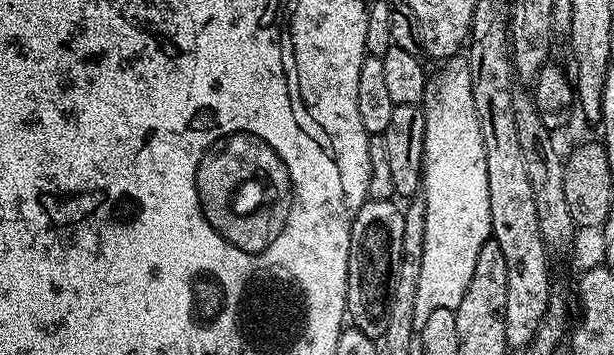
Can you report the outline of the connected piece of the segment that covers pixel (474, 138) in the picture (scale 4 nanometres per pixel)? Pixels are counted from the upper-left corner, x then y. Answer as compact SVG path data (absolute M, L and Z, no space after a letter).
M465 56L448 59L445 66L437 74L437 79L430 81L427 86L427 97L423 102L425 112L425 164L423 167L423 197L425 199L425 231L423 232L423 272L419 276L419 288L415 292L415 320L414 327L427 324L427 316L435 312L435 308L456 310L467 292L467 284L471 284L471 276L475 276L475 260L479 256L479 248L490 241L491 228L491 200L487 192L487 152L483 148L483 131L479 128L479 112L475 112L475 96L471 96L471 72L469 59Z

